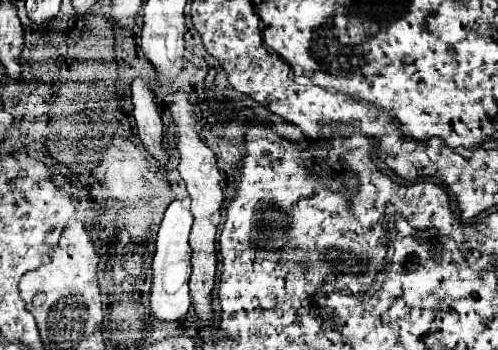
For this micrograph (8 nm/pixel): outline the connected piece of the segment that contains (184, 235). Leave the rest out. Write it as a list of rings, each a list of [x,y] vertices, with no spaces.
[[[173,201],[163,217],[163,223],[155,241],[155,257],[153,257],[153,287],[151,287],[151,309],[161,321],[177,321],[191,307],[189,295],[189,275],[191,275],[191,247],[189,233],[193,225],[191,211],[183,205],[183,201]]]

